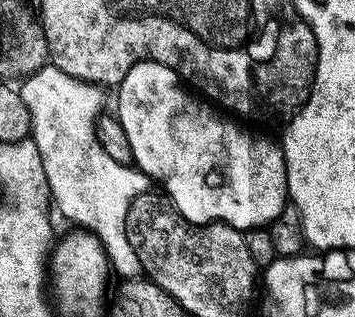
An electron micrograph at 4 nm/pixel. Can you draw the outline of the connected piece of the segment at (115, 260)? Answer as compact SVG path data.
M50 62L38 72L24 77L19 91L31 114L31 138L35 146L39 146L43 174L47 174L49 195L56 211L58 208L73 226L96 236L105 248L108 267L112 271L114 268L118 277L140 277L139 254L135 254L131 242L127 242L125 223L131 202L135 202L139 194L150 191L151 181L136 166L115 162L115 158L99 146L95 121L102 111L102 89L63 74L63 70Z

